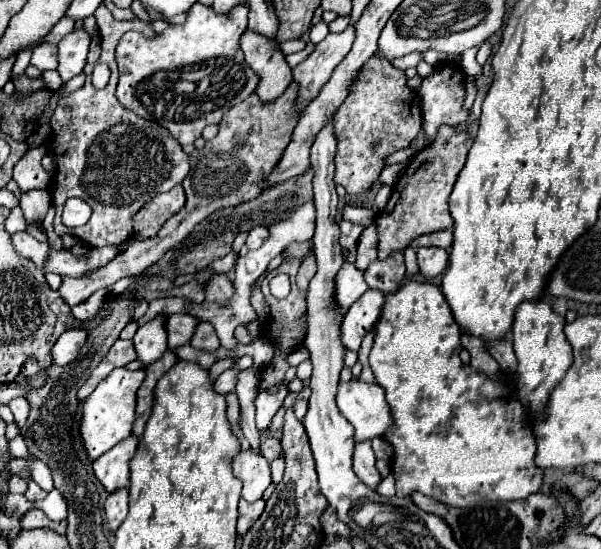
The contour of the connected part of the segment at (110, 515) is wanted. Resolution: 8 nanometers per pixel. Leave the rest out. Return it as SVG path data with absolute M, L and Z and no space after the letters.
M119 489L117 493L111 493L105 501L105 523L111 533L115 533L127 517L127 495L127 489Z

